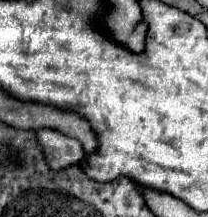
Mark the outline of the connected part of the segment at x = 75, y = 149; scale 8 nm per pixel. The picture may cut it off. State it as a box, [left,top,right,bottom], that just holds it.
[37,130,85,170]

